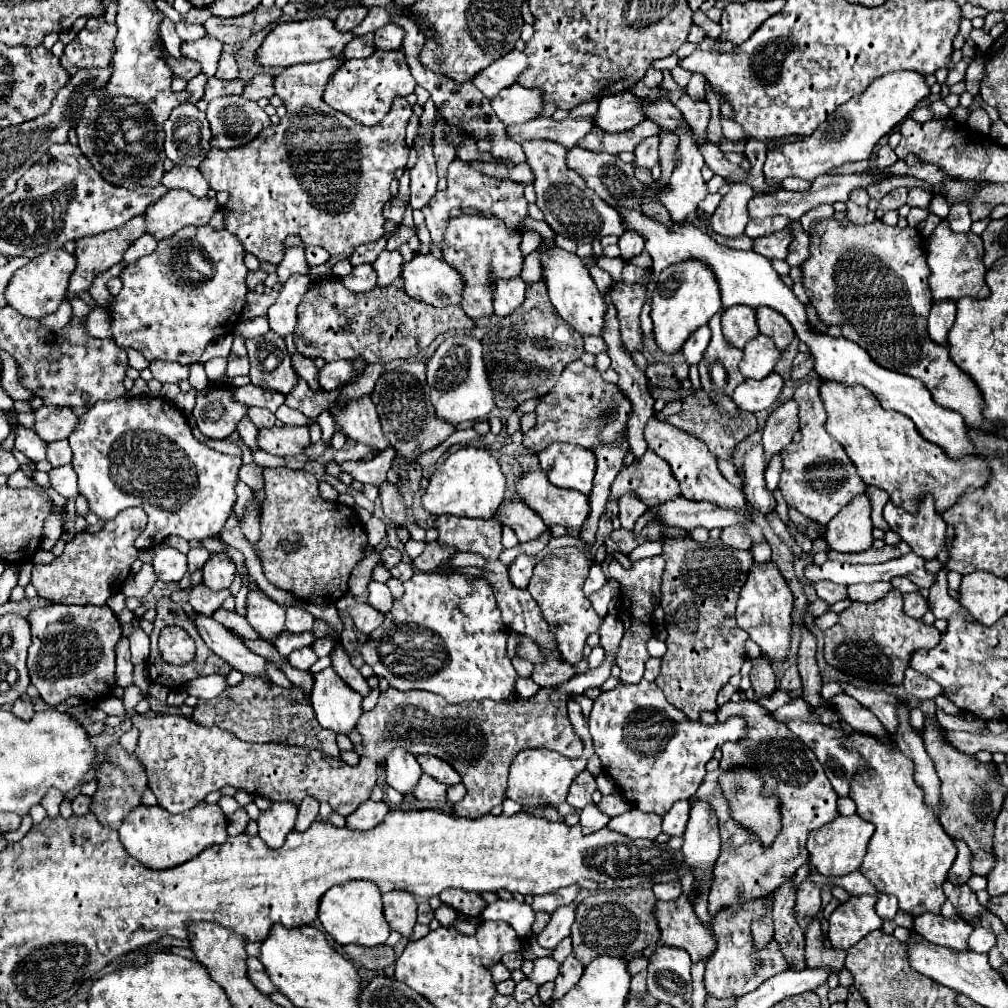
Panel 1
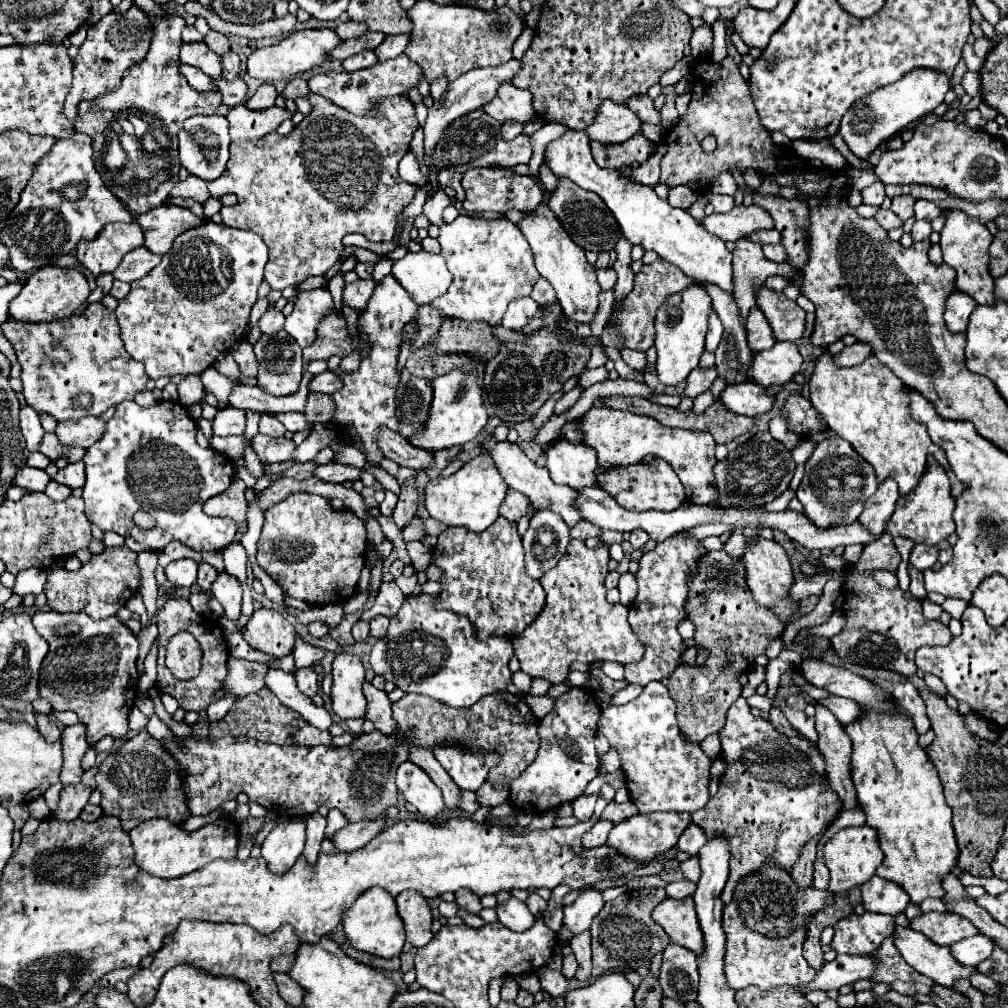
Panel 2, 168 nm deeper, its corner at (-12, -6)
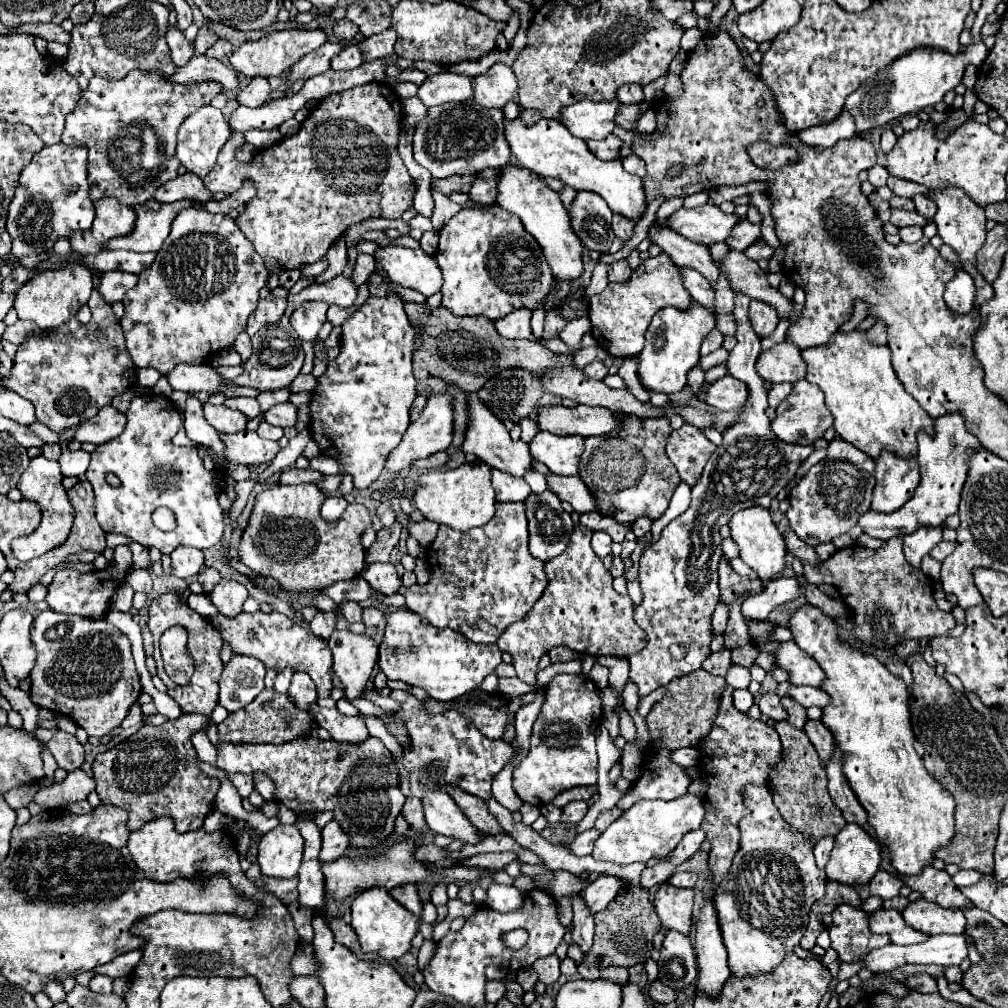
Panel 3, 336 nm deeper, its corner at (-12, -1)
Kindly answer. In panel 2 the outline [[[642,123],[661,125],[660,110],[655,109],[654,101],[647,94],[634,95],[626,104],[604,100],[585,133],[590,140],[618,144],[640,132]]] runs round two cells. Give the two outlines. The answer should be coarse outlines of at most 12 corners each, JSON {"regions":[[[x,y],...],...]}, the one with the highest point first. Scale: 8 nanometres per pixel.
{"regions":[[[647,94],[626,101],[643,123],[661,125],[660,110]],[[604,100],[585,133],[618,144],[642,123],[626,104]]]}

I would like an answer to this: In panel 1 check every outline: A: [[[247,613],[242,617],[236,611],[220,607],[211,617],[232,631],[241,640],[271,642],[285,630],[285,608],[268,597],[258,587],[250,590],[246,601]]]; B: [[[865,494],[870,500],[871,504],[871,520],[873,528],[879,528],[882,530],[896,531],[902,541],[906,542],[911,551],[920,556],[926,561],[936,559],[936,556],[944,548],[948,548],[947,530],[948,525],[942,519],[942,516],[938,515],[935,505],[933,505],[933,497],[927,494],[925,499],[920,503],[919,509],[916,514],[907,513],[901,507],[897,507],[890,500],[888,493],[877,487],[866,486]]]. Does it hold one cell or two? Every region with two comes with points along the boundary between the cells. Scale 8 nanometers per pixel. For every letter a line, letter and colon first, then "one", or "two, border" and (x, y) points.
A: two, border (245, 616), (247, 622), (261, 639)
B: two, border (889, 499), (882, 509), (883, 519), (889, 529)

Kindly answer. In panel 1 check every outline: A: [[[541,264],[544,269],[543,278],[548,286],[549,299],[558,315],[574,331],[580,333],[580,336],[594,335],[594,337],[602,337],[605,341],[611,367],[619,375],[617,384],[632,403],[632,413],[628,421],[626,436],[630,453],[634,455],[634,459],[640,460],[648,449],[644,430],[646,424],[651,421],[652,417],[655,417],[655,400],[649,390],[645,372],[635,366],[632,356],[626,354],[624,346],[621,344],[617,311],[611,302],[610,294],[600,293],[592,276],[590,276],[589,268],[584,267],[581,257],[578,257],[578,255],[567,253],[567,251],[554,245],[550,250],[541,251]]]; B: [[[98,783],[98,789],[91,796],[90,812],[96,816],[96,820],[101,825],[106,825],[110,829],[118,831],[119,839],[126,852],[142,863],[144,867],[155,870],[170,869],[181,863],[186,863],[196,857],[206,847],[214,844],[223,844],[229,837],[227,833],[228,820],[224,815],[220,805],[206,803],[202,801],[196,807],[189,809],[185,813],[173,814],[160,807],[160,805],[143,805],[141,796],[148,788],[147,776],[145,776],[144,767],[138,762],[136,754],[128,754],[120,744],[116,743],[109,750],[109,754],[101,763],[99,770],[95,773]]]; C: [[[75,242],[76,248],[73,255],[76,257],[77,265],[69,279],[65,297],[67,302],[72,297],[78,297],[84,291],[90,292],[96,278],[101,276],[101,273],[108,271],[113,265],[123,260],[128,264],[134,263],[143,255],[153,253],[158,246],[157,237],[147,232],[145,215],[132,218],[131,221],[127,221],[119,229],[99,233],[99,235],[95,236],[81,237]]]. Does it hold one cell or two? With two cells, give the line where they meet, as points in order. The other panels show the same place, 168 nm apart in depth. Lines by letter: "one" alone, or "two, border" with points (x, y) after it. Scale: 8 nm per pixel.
A: two, border (604, 295), (603, 297), (607, 302), (607, 311), (602, 333), (603, 337)
B: two, border (140, 804), (137, 804), (123, 818), (118, 829)
C: two, border (146, 232), (123, 253), (123, 259)

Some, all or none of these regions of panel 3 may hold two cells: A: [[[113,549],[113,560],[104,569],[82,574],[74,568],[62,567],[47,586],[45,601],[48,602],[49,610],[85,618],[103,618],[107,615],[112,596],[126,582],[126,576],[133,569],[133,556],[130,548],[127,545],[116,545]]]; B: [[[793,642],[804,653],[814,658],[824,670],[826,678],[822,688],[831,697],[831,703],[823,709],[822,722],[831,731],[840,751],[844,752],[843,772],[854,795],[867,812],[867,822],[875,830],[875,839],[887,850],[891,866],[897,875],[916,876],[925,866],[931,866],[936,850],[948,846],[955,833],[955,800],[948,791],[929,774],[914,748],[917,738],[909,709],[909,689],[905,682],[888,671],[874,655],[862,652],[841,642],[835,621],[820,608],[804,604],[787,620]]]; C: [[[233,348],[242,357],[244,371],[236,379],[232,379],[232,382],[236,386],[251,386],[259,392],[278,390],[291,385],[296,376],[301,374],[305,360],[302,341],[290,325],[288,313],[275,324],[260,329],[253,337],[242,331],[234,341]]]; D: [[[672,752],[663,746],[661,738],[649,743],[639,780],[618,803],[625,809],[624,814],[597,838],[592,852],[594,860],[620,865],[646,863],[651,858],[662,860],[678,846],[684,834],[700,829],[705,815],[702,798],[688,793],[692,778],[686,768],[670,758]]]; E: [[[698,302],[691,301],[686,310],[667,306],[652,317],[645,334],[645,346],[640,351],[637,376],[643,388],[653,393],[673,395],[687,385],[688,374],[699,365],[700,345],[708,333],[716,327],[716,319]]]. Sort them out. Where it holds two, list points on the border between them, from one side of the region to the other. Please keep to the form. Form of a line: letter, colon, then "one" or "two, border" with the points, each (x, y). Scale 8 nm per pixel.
A: one
B: one
C: two, border (251, 337), (252, 352), (243, 361)
D: two, border (688, 793), (668, 800), (659, 798), (640, 799), (625, 809)
E: one

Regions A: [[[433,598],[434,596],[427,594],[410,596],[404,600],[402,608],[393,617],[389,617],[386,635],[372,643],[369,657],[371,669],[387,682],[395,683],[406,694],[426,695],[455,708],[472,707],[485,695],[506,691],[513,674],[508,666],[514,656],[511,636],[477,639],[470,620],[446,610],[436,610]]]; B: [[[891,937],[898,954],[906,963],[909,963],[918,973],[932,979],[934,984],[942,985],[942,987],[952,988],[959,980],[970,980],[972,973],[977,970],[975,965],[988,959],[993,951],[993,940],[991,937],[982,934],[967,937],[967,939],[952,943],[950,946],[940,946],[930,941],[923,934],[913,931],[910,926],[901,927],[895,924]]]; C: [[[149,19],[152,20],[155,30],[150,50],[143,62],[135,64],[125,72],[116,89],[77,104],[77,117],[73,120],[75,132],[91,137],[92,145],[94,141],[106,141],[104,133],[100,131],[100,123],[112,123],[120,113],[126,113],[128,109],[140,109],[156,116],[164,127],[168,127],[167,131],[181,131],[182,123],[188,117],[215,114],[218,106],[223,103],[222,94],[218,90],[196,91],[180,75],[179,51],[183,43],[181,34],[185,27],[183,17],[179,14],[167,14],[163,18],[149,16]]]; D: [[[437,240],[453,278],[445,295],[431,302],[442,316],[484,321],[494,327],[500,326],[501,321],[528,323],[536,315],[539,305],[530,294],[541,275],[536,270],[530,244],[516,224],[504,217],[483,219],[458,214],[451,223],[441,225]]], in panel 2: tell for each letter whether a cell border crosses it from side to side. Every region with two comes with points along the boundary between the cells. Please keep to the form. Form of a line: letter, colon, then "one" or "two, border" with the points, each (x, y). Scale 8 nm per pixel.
A: one
B: two, border (949, 946), (949, 952), (958, 962), (974, 967)
C: one
D: two, border (529, 296), (515, 298), (507, 306), (501, 320)

